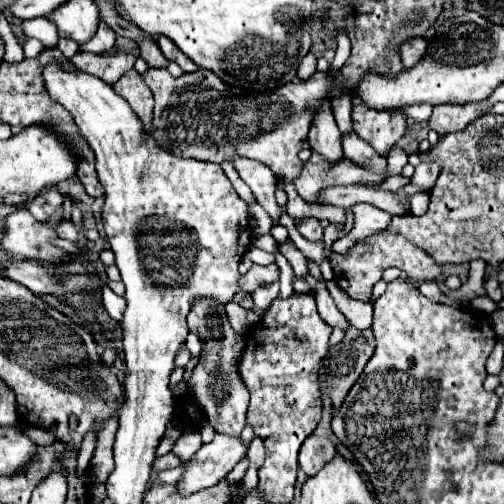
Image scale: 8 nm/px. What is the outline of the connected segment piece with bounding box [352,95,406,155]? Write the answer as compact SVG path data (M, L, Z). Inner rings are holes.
M356 95L352 97L352 125L354 131L366 139L380 155L398 143L406 131L406 115L402 111L378 111L364 105Z

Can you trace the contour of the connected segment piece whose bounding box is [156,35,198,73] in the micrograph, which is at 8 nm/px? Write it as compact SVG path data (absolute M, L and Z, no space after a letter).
M160 35L160 37L156 39L156 43L158 43L160 51L166 55L166 59L178 63L186 73L192 73L192 71L198 69L198 67L196 67L196 65L194 65L194 63L192 63L192 61L190 61L190 59L188 59L188 57L170 41L170 39L168 39L168 37L162 37L162 35Z

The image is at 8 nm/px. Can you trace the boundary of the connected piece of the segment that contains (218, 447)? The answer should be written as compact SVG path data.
M216 435L212 443L202 445L196 455L186 463L176 487L180 495L192 495L220 483L240 459L246 457L242 441L230 435Z

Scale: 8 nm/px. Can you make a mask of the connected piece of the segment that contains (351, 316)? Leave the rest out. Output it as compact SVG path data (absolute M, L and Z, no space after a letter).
M334 281L326 283L330 295L334 297L336 307L346 315L346 319L350 321L352 327L364 331L370 329L372 325L372 303L362 303L362 301L354 301L350 299L350 295L346 295L346 291L342 291Z

